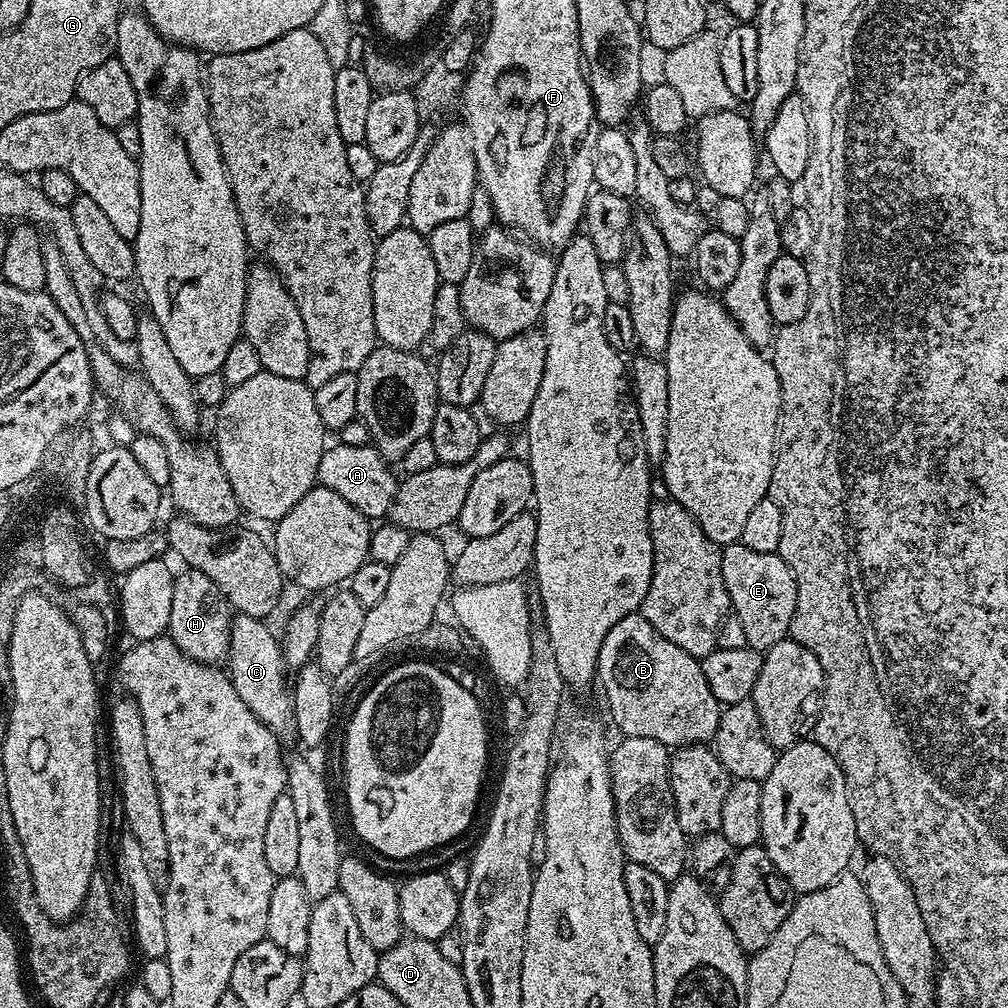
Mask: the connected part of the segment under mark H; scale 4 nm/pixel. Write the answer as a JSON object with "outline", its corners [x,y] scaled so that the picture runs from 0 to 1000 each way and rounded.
{"outline":[[[184,563],[173,571],[173,594],[169,600],[166,631],[188,653],[201,659],[217,660],[226,650],[231,608],[220,585],[196,565]]]}

